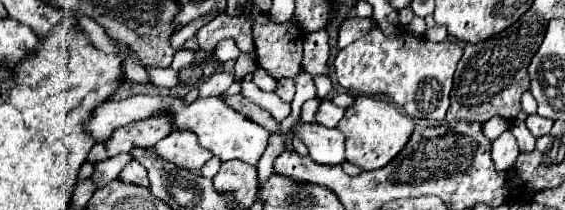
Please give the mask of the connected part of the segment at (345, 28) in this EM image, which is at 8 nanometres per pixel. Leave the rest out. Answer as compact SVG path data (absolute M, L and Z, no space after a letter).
M347 18L339 26L339 36L337 36L337 48L345 48L347 44L355 42L363 34L371 30L371 22L367 18Z

